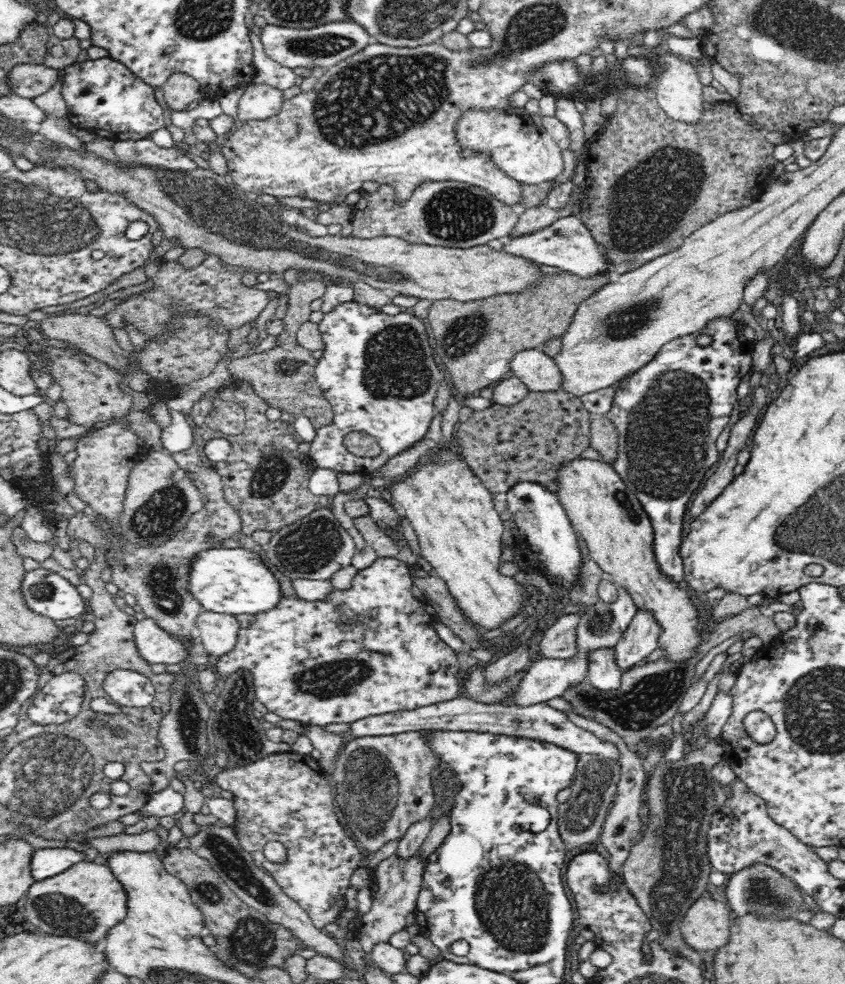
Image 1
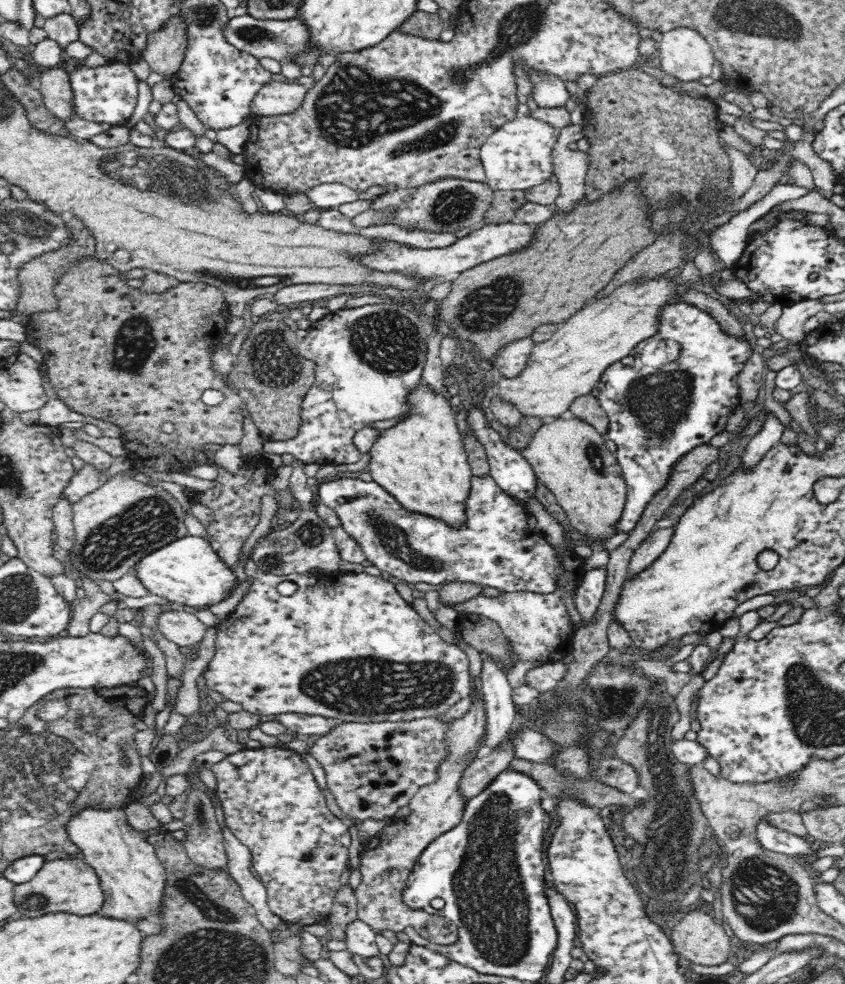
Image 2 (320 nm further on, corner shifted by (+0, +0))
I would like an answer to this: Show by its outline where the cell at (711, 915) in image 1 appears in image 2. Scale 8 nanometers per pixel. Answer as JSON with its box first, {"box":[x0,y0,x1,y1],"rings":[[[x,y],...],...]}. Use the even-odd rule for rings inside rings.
{"box":[671,911,730,966],"rings":[[[710,911],[689,912],[679,923],[676,923],[672,929],[671,938],[674,952],[686,963],[700,964],[700,966],[720,966],[730,956],[730,940],[724,929],[714,921]]]}

